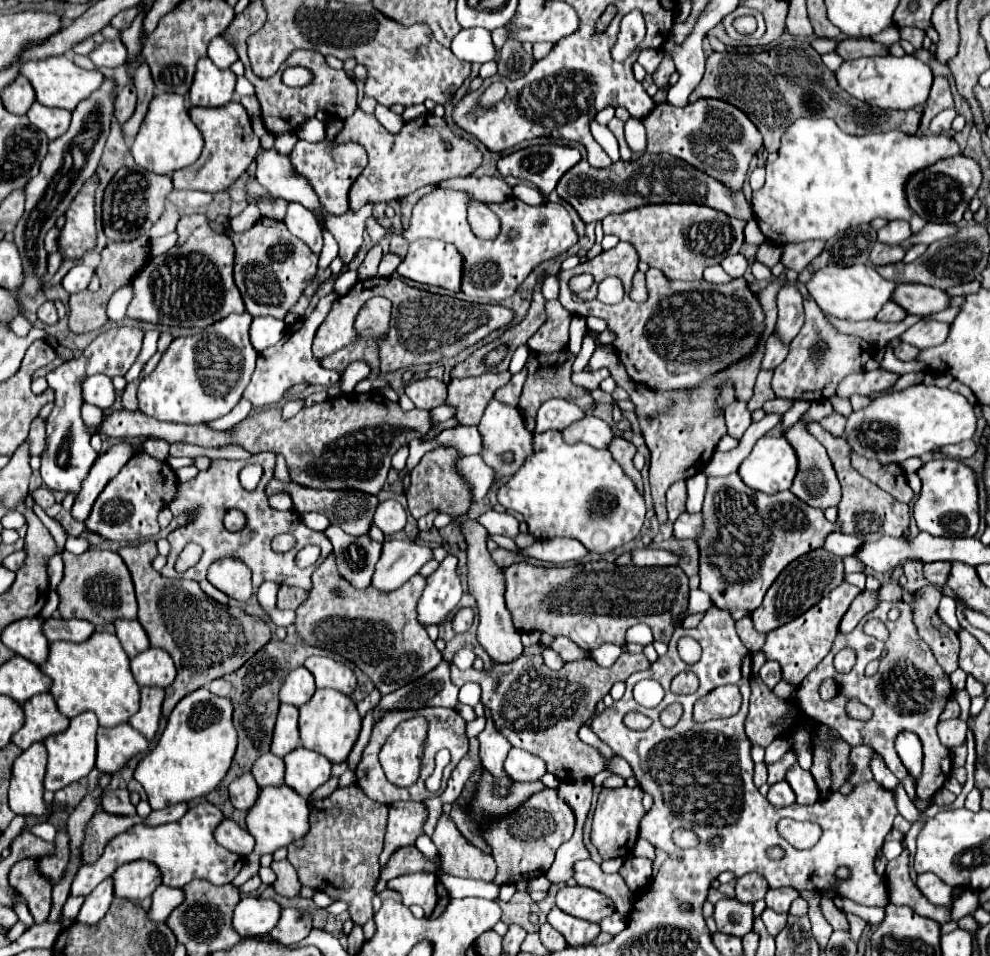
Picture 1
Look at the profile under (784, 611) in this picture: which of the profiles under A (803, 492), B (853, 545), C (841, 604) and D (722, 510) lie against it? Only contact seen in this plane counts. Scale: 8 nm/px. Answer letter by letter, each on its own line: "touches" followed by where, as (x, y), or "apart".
A: apart
B: touches (832, 553)
C: touches (807, 610)
D: touches (780, 573)

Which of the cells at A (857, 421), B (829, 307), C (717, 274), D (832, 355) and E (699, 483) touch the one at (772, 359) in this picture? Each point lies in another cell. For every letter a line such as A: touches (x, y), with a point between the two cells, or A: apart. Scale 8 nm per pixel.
A: apart
B: apart
C: apart
D: touches (785, 357)
E: apart

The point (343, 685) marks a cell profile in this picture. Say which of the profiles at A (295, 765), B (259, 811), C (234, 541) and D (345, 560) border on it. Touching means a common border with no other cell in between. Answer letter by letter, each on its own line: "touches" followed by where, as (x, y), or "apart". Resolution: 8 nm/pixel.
A: apart
B: apart
C: apart
D: apart

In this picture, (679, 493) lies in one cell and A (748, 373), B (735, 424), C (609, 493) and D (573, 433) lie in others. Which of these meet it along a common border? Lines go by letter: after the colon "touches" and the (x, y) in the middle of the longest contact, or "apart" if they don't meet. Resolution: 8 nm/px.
A: touches (665, 495)
B: apart
C: apart
D: apart

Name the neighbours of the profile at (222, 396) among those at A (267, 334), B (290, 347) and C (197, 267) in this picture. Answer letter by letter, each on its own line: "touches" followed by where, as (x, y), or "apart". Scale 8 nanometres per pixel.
A: touches (249, 336)
B: touches (251, 374)
C: touches (223, 318)

